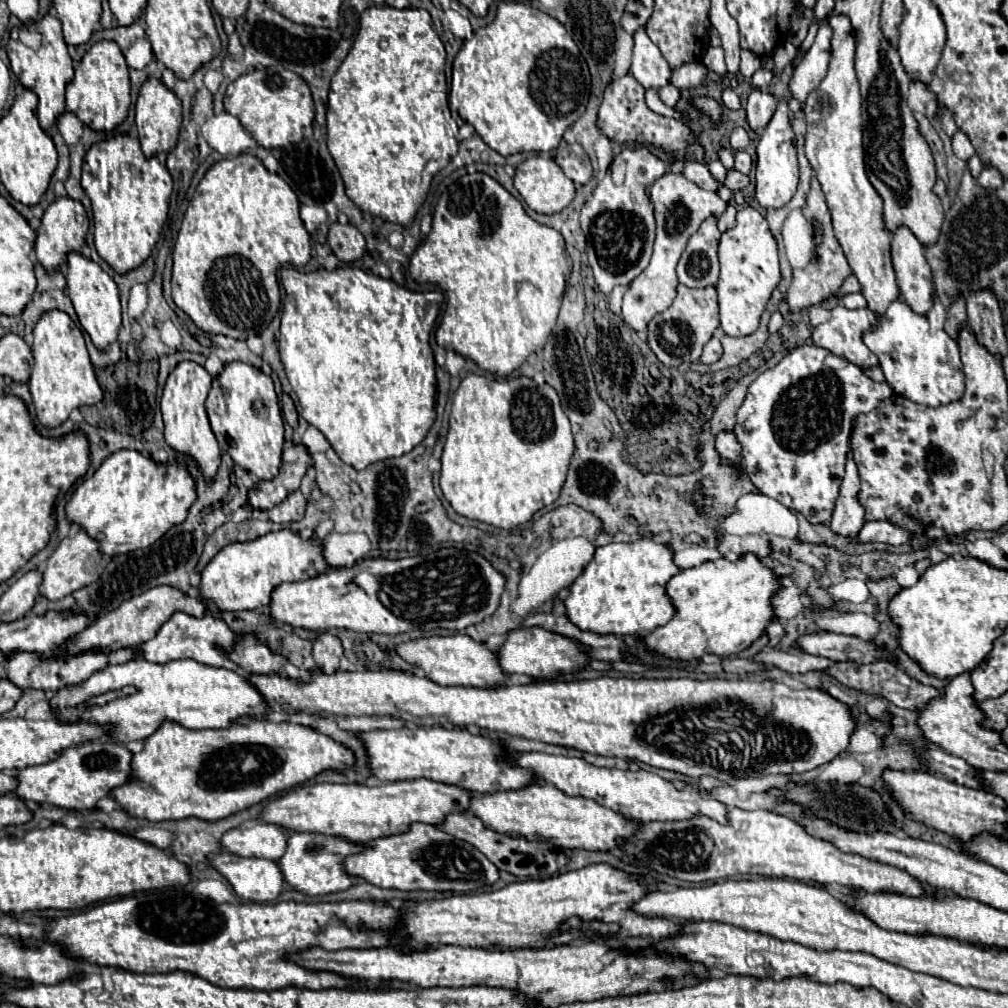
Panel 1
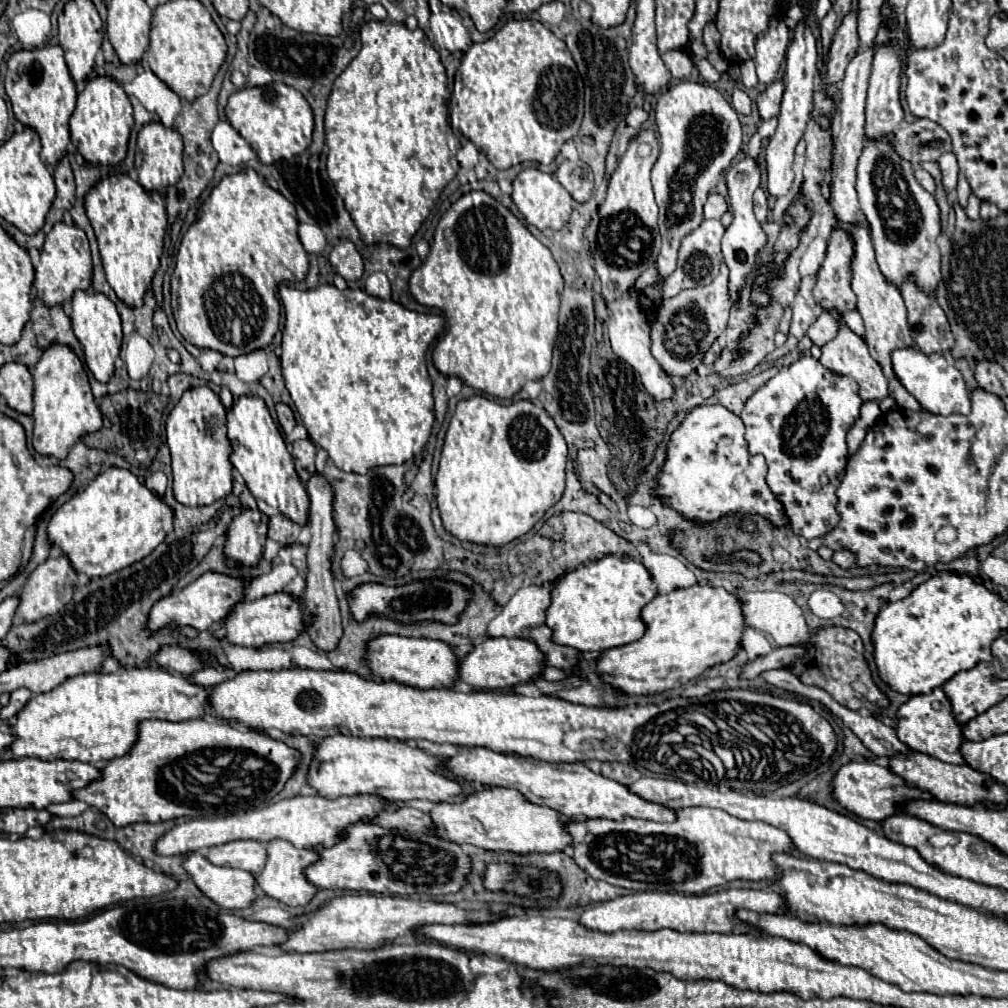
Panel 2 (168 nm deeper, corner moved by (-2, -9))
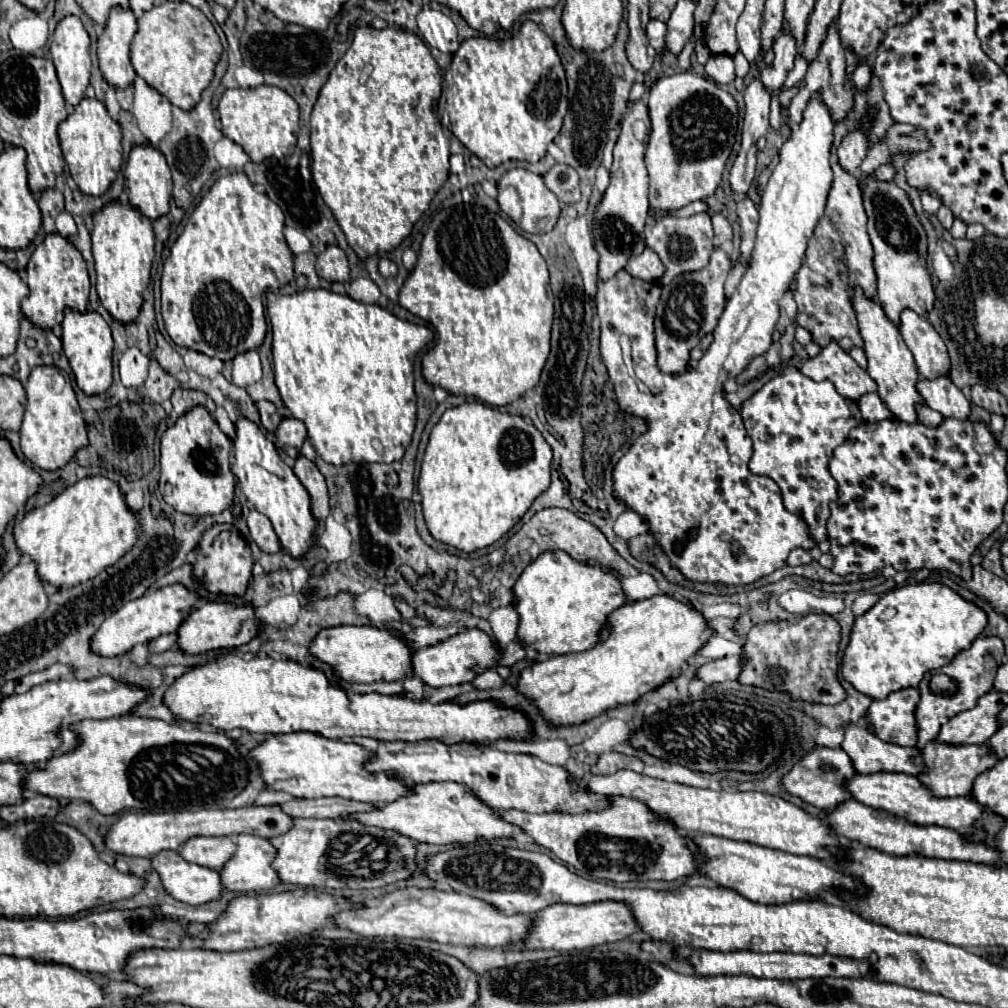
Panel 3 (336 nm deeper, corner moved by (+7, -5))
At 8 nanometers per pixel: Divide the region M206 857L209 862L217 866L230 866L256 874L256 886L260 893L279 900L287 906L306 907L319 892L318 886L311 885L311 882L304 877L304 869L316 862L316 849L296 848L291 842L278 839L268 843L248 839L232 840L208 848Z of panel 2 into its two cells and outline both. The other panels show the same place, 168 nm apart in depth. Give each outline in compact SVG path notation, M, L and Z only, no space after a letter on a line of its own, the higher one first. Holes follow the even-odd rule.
M232 840L206 850L209 862L259 874L267 862L266 843L256 840Z
M278 839L266 843L266 848L267 862L264 863L263 871L259 871L256 875L256 886L260 893L279 900L287 906L306 907L319 892L318 886L311 885L311 882L304 877L304 869L316 862L316 849L296 848L291 842Z

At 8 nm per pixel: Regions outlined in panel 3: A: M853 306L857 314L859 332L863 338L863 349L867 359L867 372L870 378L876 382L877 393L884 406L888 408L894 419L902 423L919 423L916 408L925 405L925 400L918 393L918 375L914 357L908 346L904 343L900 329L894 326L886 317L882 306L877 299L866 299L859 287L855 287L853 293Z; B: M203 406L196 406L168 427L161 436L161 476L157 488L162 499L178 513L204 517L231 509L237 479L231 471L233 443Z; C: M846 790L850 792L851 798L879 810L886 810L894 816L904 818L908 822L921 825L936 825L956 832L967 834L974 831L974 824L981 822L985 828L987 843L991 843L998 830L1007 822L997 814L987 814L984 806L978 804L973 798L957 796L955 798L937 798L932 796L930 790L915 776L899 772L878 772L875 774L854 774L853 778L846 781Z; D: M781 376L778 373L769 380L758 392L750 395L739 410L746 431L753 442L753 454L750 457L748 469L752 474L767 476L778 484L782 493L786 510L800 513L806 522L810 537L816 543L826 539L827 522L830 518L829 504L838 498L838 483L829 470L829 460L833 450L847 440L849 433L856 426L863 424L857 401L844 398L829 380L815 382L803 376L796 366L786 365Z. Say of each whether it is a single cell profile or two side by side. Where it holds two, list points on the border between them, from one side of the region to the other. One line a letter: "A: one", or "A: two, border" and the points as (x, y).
A: one
B: one
C: one
D: one

